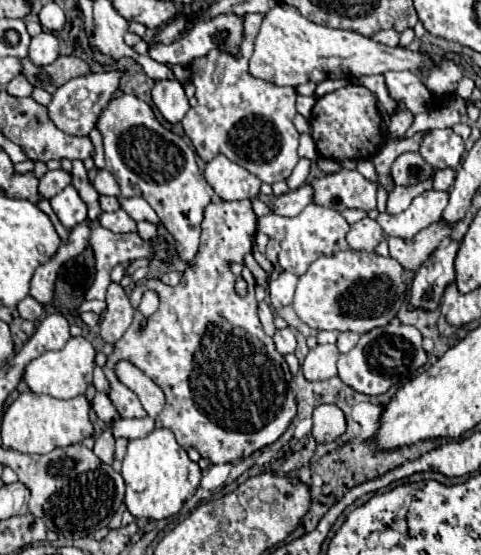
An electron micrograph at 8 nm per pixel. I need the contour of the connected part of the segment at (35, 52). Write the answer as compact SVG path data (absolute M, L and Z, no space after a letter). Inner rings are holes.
M42 31L40 35L32 37L30 53L28 53L32 63L36 63L38 67L44 67L44 65L54 63L58 59L58 55L60 55L60 43L52 33Z

